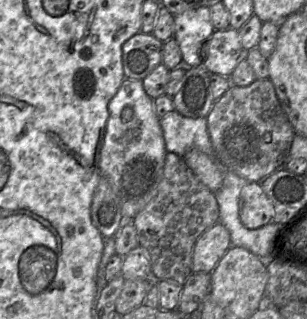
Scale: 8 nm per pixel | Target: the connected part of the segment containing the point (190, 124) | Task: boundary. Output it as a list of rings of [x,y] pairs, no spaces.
[[[174,110],[160,118],[160,125],[167,152],[184,157],[187,151],[197,149],[215,157],[207,117],[185,117]]]

